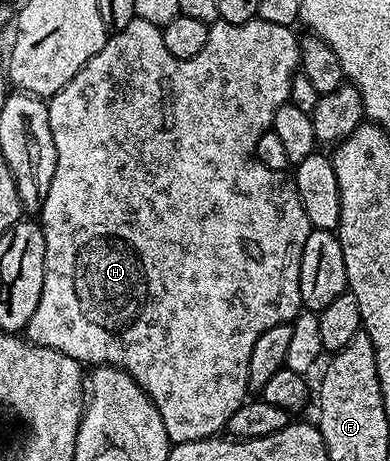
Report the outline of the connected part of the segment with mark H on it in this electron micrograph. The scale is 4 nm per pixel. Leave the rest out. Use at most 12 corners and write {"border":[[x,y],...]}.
{"border":[[135,18],[47,103],[26,338],[172,444],[248,402],[313,228],[300,36]]}

